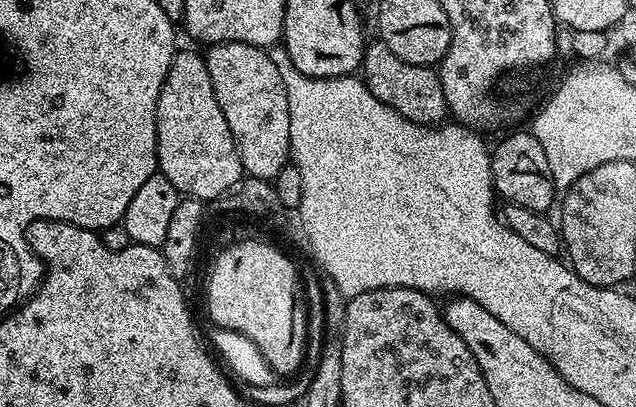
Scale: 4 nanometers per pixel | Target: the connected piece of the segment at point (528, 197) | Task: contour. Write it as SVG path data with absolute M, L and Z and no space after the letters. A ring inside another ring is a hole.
M530 130L515 132L507 136L499 145L494 145L491 152L491 182L495 185L496 193L504 196L507 204L516 204L525 210L533 210L544 214L550 213L557 204L557 191L554 186L549 161L541 143Z

